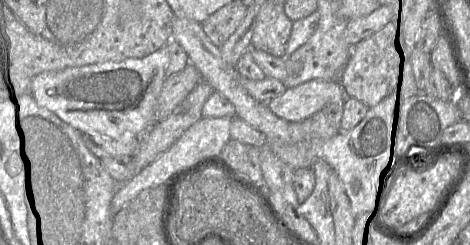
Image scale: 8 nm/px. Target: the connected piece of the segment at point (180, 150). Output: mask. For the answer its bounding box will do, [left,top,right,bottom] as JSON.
[77,118,233,215]

